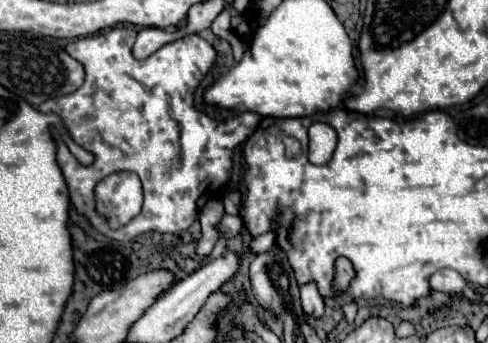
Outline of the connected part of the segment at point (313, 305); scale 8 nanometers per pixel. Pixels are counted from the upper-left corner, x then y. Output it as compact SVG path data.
M310 281L308 285L302 285L300 295L302 295L304 313L312 315L312 317L322 317L322 313L324 313L324 299L322 299L316 283Z

